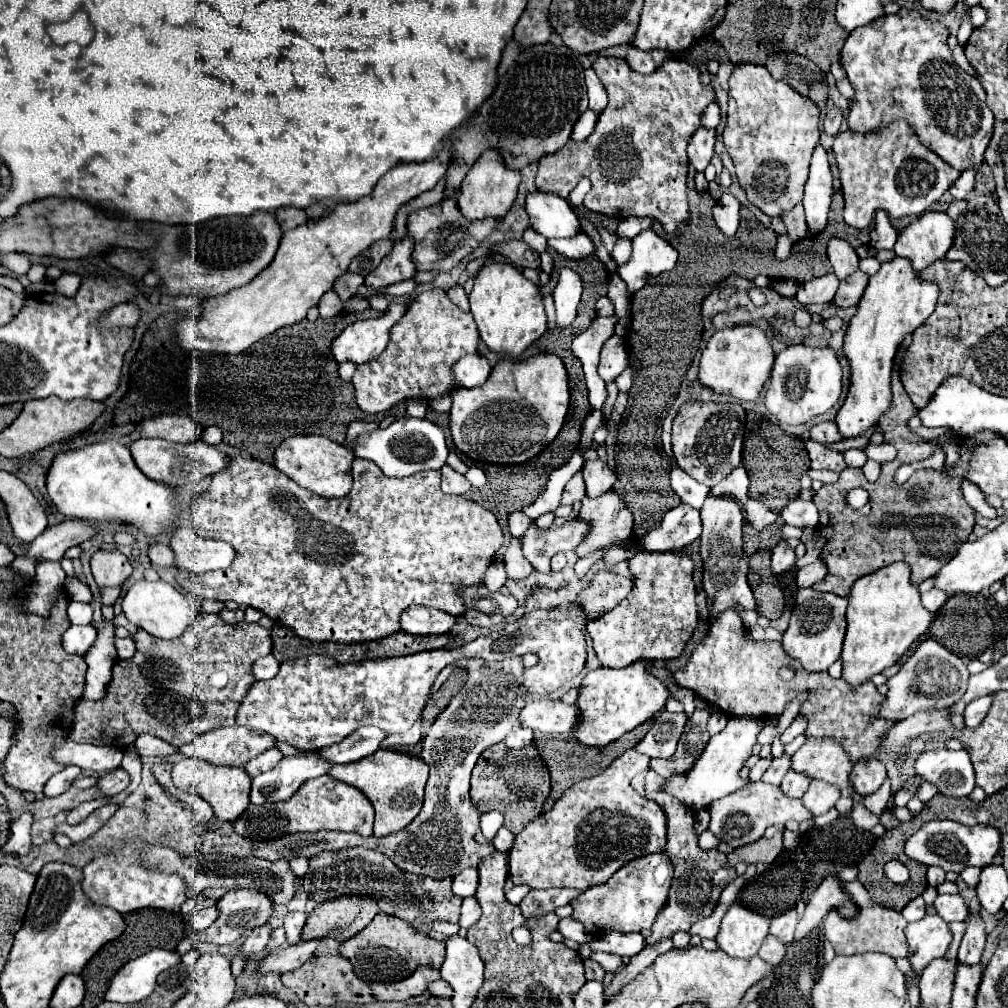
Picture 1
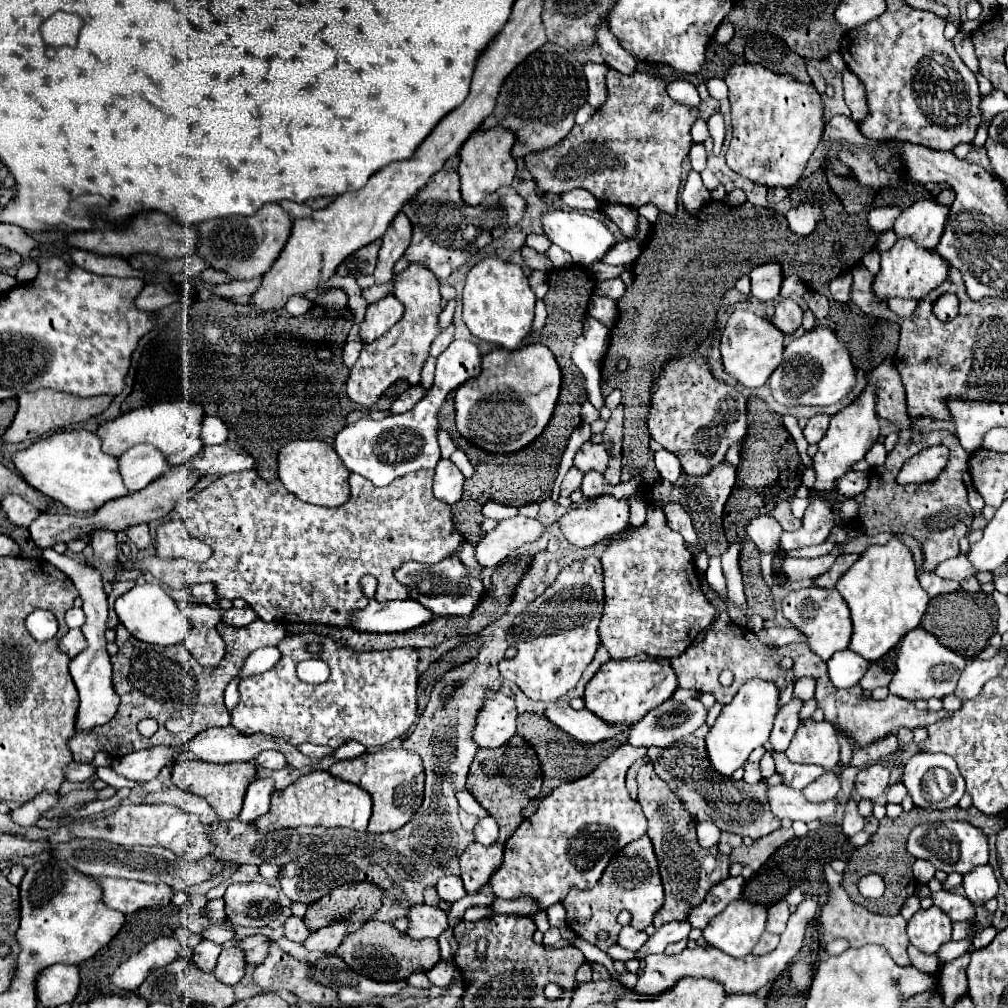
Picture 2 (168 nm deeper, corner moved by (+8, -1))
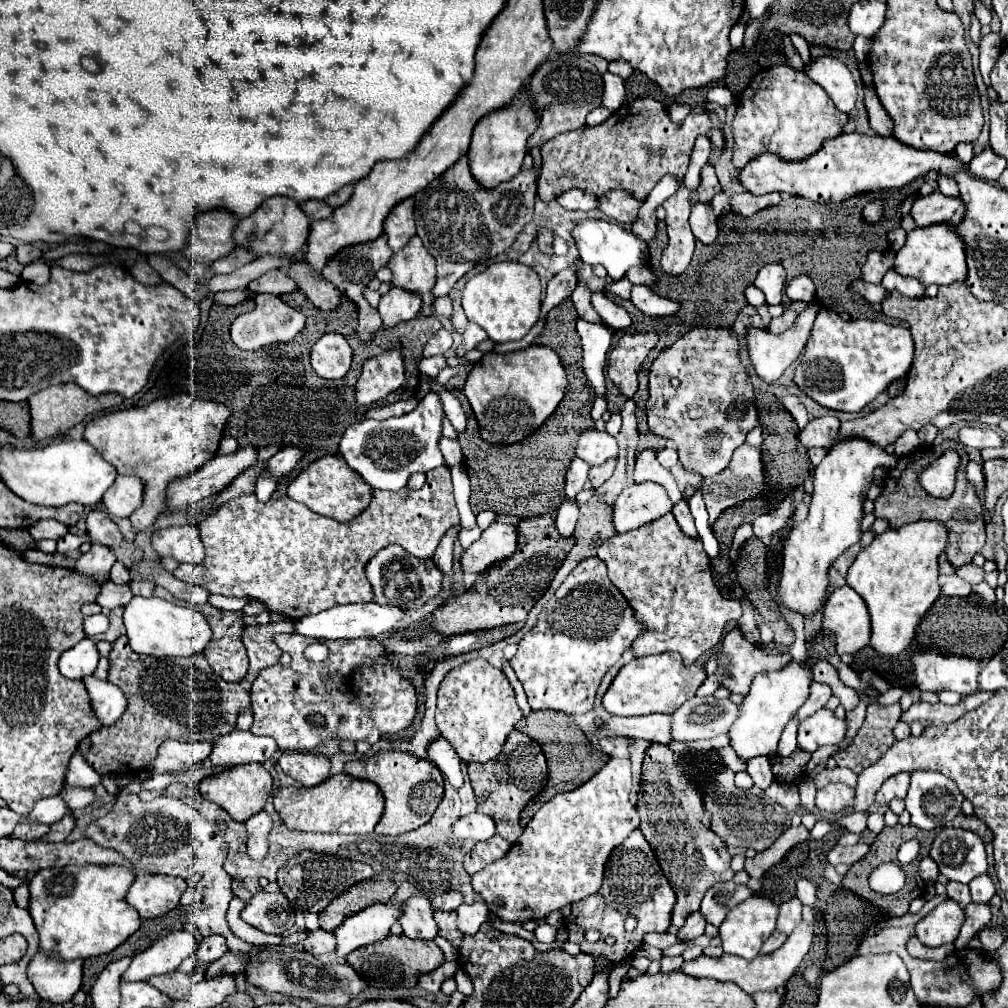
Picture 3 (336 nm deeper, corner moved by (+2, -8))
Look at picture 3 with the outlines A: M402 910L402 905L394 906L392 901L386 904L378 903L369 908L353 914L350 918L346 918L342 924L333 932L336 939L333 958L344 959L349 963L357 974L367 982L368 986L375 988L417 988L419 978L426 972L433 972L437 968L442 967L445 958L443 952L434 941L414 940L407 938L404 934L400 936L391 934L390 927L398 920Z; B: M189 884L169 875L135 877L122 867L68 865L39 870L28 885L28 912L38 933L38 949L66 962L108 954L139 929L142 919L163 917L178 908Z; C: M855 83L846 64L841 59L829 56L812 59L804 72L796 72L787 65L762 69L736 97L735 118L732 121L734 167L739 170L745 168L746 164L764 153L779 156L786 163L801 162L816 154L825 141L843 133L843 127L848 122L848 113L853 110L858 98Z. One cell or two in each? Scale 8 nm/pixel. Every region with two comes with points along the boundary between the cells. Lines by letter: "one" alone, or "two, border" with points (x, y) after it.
A: two, border (390, 933), (382, 940), (373, 941), (358, 947), (345, 959)
B: two, border (136, 877), (128, 887), (124, 899), (138, 913), (141, 919)
C: two, border (805, 70), (822, 87), (828, 97), (842, 111), (847, 113)

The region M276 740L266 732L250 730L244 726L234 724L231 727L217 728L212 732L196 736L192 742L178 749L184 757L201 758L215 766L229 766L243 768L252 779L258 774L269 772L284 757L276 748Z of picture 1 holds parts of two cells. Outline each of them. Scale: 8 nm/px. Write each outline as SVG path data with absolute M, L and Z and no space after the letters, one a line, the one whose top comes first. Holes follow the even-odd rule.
M234 724L231 727L217 728L212 732L196 736L192 742L178 749L184 757L201 758L215 766L245 767L245 764L262 754L266 750L275 747L276 740L266 732L250 730L244 726Z
M273 747L259 754L256 758L249 760L243 769L252 779L258 774L271 771L283 757L283 753L278 748Z

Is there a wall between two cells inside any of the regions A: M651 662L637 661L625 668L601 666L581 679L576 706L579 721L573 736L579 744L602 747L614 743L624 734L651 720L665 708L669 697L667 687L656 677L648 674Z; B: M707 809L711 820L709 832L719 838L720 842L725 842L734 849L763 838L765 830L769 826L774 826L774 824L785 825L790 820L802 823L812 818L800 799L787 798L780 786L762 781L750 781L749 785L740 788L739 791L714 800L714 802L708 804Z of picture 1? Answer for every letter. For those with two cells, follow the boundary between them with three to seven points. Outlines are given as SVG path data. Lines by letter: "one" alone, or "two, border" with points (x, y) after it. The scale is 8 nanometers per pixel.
A: one
B: one

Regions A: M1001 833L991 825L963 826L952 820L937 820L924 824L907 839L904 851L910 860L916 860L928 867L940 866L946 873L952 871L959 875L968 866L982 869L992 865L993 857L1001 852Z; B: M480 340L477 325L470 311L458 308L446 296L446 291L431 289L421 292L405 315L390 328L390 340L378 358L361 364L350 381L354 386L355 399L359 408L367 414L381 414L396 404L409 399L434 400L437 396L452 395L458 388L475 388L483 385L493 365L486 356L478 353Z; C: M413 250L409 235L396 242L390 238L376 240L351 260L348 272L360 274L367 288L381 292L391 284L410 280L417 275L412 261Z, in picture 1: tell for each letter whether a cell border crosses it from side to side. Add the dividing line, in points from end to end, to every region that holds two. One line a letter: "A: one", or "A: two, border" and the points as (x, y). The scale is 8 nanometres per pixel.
A: one
B: two, border (477, 353), (464, 354), (451, 367), (453, 378), (460, 386)
C: two, border (394, 242), (390, 250), (364, 277)

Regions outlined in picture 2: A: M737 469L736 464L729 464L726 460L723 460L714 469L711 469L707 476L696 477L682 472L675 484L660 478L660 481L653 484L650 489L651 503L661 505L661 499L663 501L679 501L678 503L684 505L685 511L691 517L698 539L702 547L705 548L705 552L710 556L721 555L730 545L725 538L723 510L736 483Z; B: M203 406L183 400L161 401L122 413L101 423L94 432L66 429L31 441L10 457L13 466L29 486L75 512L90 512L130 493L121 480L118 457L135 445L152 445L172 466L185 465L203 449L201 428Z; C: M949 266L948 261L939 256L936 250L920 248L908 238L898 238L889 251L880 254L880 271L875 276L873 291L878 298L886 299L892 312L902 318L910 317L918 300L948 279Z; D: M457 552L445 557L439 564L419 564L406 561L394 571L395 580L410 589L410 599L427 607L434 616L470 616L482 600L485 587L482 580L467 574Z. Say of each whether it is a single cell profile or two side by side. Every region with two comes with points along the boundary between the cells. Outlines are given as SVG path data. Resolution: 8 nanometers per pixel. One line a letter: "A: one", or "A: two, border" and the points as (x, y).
A: one
B: two, border (94, 432), (100, 441), (100, 447), (108, 454), (117, 458)
C: two, border (886, 299), (891, 296), (902, 296), (913, 297), (917, 300)
D: one

